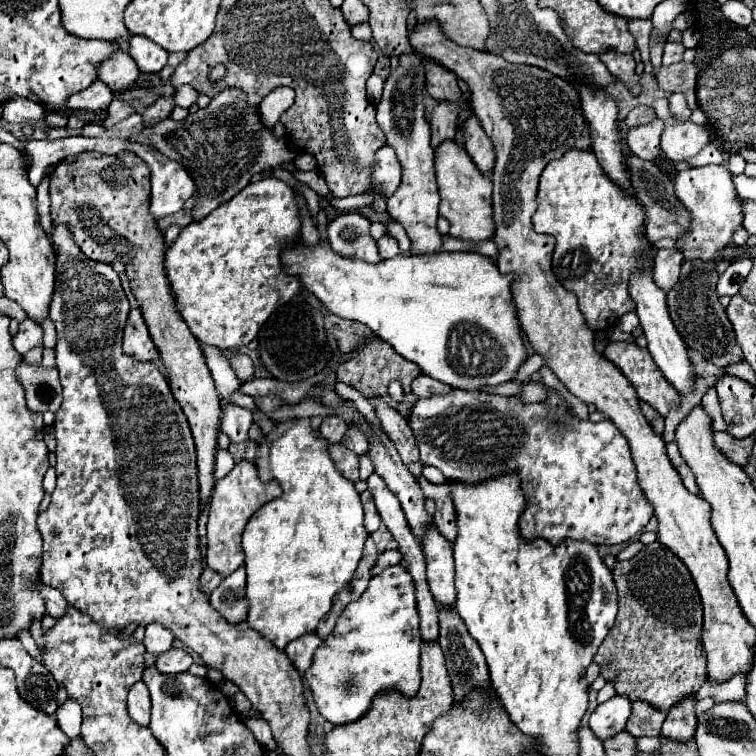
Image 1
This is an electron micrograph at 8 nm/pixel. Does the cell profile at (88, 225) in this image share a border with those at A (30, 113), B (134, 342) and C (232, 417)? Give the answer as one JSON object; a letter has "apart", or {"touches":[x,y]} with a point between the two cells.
{"A":"apart","B":{"touches":[149,333]},"C":{"touches":[221,417]}}

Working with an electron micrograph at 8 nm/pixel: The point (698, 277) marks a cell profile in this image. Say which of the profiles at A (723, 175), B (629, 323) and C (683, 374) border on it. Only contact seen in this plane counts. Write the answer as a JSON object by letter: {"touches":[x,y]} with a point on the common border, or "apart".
{"A":{"touches":[700,259]},"B":"apart","C":{"touches":[674,323]}}

